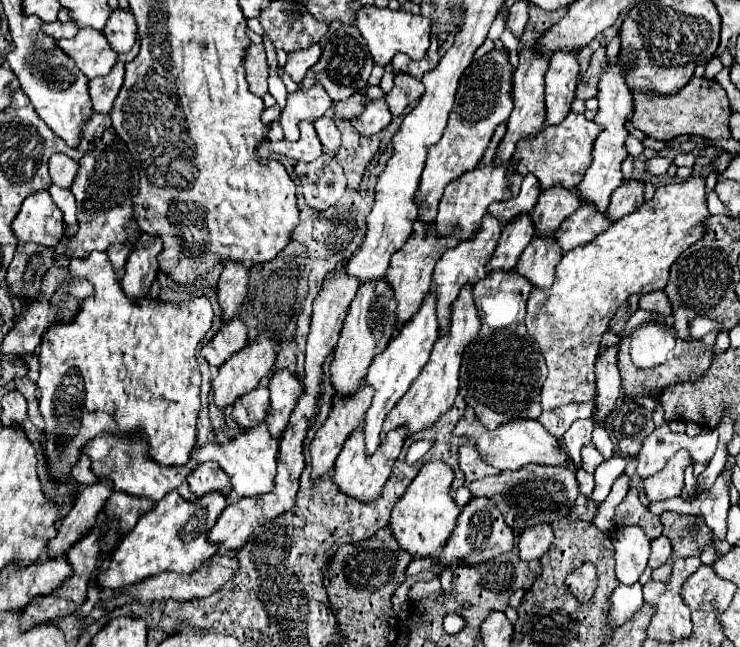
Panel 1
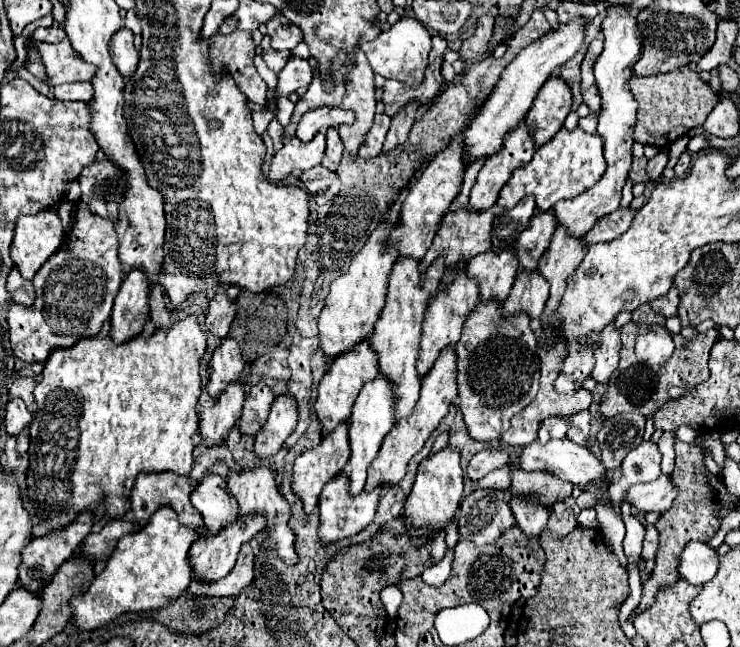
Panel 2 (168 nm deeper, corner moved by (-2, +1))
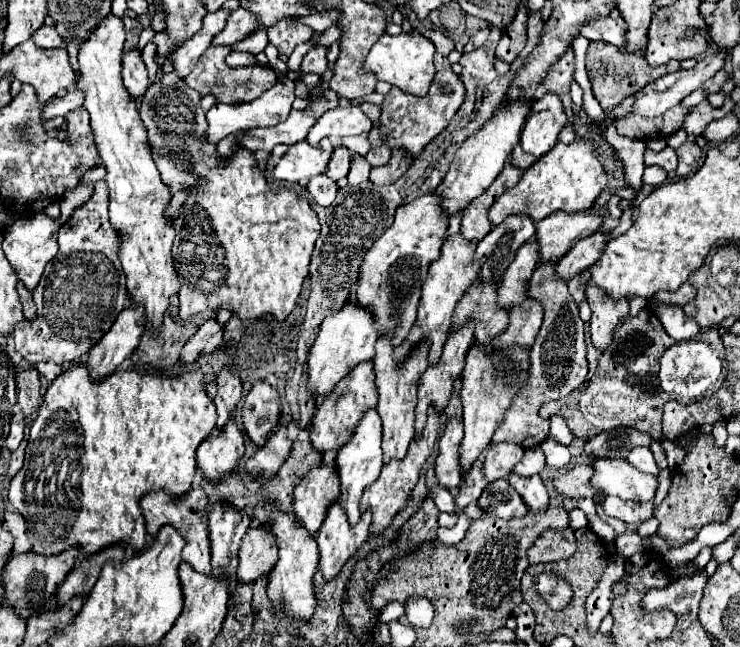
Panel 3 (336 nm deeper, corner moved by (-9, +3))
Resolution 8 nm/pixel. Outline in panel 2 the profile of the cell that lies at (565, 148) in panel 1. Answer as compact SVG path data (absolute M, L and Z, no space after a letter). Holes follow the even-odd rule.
M561 128L547 144L543 144L529 164L515 170L509 182L501 188L497 206L513 208L521 198L533 196L539 212L551 210L551 206L559 200L575 198L587 188L591 188L605 174L605 158L603 158L603 140L599 134L587 134L581 128L573 132Z

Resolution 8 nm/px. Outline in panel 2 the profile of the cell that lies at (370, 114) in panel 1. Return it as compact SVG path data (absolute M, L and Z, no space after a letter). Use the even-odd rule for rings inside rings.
M377 114L375 116L375 124L367 132L367 140L361 146L361 150L359 150L361 158L375 158L375 156L381 154L385 136L389 132L389 126L391 126L391 118L387 114Z

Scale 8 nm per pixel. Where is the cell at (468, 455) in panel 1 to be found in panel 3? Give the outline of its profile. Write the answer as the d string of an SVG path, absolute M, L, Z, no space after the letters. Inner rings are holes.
M492 444L486 452L482 474L486 476L488 482L494 482L498 478L508 478L514 464L518 464L522 456L524 452L522 446L518 444Z

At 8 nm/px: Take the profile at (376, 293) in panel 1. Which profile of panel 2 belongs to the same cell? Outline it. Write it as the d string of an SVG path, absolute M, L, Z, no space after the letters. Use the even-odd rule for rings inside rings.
M369 340L359 342L357 346L353 346L353 350L337 356L331 362L327 374L319 382L317 400L313 404L313 410L315 410L315 416L317 416L319 424L321 424L323 434L333 432L339 424L343 424L343 422L347 422L351 418L351 406L353 406L359 390L363 388L365 382L369 382L377 374L379 374L379 362L377 362L375 352L369 348Z

